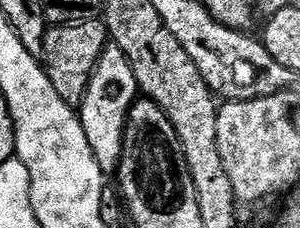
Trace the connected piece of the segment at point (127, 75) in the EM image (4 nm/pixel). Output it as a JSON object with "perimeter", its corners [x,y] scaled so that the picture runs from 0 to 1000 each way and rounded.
{"perimeter":[[[363,193],[320,285],[317,333],[293,399],[280,408],[280,443],[260,465],[267,539],[287,579],[287,605],[300,614],[327,719],[350,754],[397,750],[417,662],[427,513],[467,408],[467,368],[440,272],[413,241],[400,202]]]}

